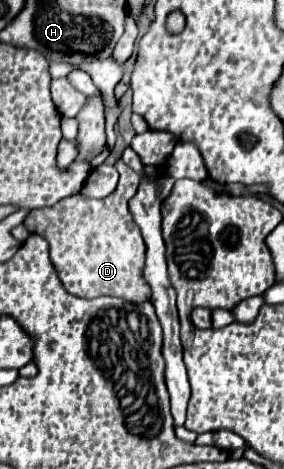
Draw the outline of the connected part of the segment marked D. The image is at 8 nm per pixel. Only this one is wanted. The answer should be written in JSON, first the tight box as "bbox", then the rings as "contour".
{"bbox":[23,158,151,304],"contour":[[[117,158],[115,166],[119,168],[121,178],[117,190],[107,198],[91,200],[75,194],[53,206],[29,210],[23,224],[31,234],[43,236],[49,242],[53,266],[69,294],[79,298],[117,296],[141,304],[151,296],[149,284],[143,278],[145,244],[127,210],[129,198],[137,192],[139,176],[127,168],[121,158]]]}

